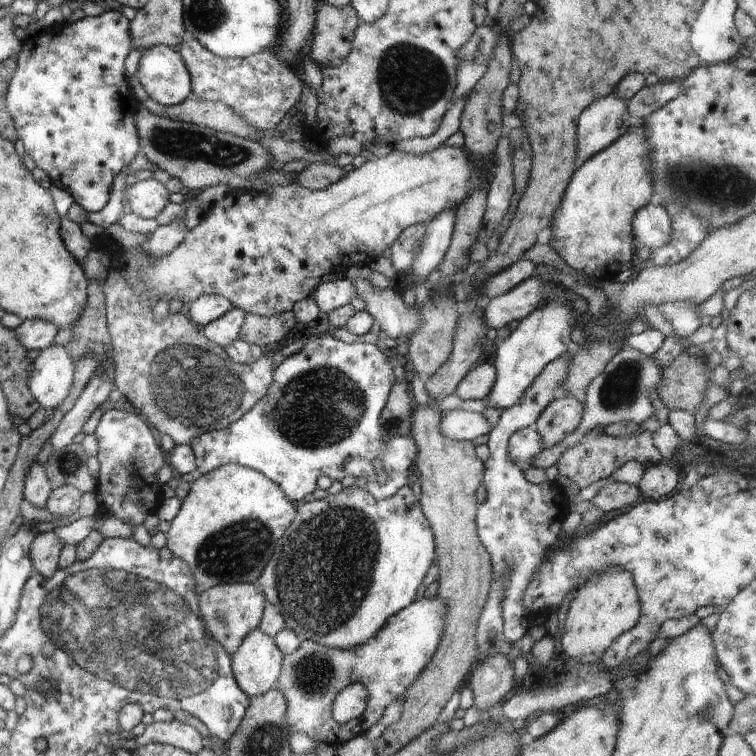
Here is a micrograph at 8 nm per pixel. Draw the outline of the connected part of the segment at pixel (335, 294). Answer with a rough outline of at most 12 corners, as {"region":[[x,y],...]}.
{"region":[[352,280],[319,284],[313,299],[320,312],[351,304],[357,296]]}

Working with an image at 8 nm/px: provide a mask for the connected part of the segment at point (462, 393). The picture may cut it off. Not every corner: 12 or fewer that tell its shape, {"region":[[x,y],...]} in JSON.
{"region":[[478,364],[460,381],[456,394],[462,400],[486,398],[497,370]]}

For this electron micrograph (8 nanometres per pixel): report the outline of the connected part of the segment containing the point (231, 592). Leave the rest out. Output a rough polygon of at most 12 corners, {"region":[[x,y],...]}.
{"region":[[222,583],[198,602],[210,638],[231,655],[259,628],[267,600]]}

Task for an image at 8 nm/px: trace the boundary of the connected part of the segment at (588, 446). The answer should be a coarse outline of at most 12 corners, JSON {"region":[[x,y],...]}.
{"region":[[594,427],[558,459],[578,488],[608,478],[629,460],[663,462],[653,433],[627,439]]}

